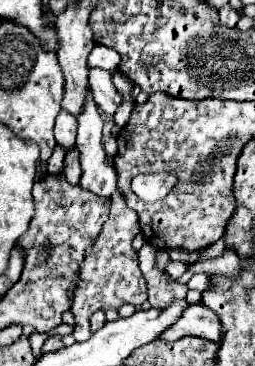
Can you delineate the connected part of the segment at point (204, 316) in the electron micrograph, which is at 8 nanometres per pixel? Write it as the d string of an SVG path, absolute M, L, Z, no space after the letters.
M192 304L188 310L184 310L180 320L174 326L170 326L160 338L174 342L184 336L198 336L218 344L222 338L220 318L204 304Z

